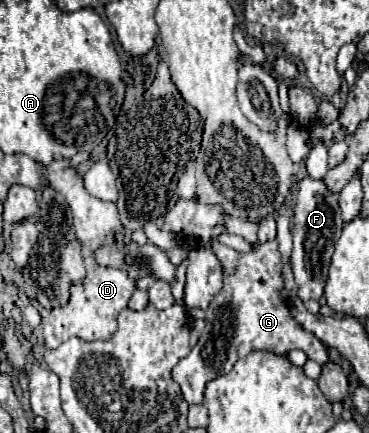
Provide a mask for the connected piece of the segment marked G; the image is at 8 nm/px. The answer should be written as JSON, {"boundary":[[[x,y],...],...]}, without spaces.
{"boundary":[[[212,241],[210,247],[222,261],[224,287],[206,311],[206,329],[198,343],[192,347],[188,357],[180,359],[172,369],[172,377],[180,385],[184,399],[188,403],[204,403],[206,385],[212,379],[228,373],[238,359],[246,357],[254,349],[266,349],[268,353],[276,355],[286,355],[292,349],[302,349],[308,359],[324,365],[328,361],[326,345],[294,321],[286,301],[280,297],[282,267],[278,243],[260,243],[260,247],[252,253],[238,253],[226,245],[220,245],[218,241]]]}

